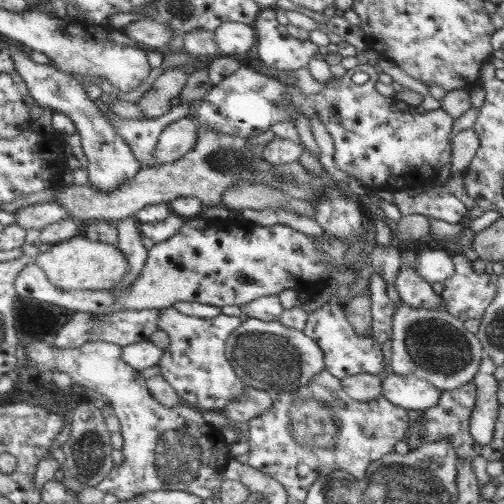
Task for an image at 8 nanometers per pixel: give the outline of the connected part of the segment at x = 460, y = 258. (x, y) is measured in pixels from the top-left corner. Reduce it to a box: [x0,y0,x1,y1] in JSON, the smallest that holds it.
[440,252,496,320]

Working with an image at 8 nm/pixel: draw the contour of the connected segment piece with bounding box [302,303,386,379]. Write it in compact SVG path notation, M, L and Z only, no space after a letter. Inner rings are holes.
M333 303L314 310L308 315L303 334L308 336L324 354L324 369L336 378L344 378L360 373L382 376L386 372L386 360L382 353L383 346L370 334L357 334L346 319L343 305Z

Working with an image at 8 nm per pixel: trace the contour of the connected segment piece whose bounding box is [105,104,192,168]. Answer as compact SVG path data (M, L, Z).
M182 104L173 107L172 112L161 116L159 119L138 119L134 120L131 118L126 118L120 116L118 113L114 113L114 115L110 115L108 112L105 114L110 118L110 121L116 126L116 130L120 132L122 136L124 136L124 140L128 140L128 144L132 146L132 150L136 152L136 156L139 157L143 168L148 166L156 166L156 147L160 144L160 137L164 134L164 131L167 130L168 126L174 122L178 122L178 120L182 120L182 118L186 118L188 114L190 114L190 110L192 110L191 104Z

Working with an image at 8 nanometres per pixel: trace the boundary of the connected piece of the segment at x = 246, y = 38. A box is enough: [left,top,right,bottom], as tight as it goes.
[214,22,256,55]

